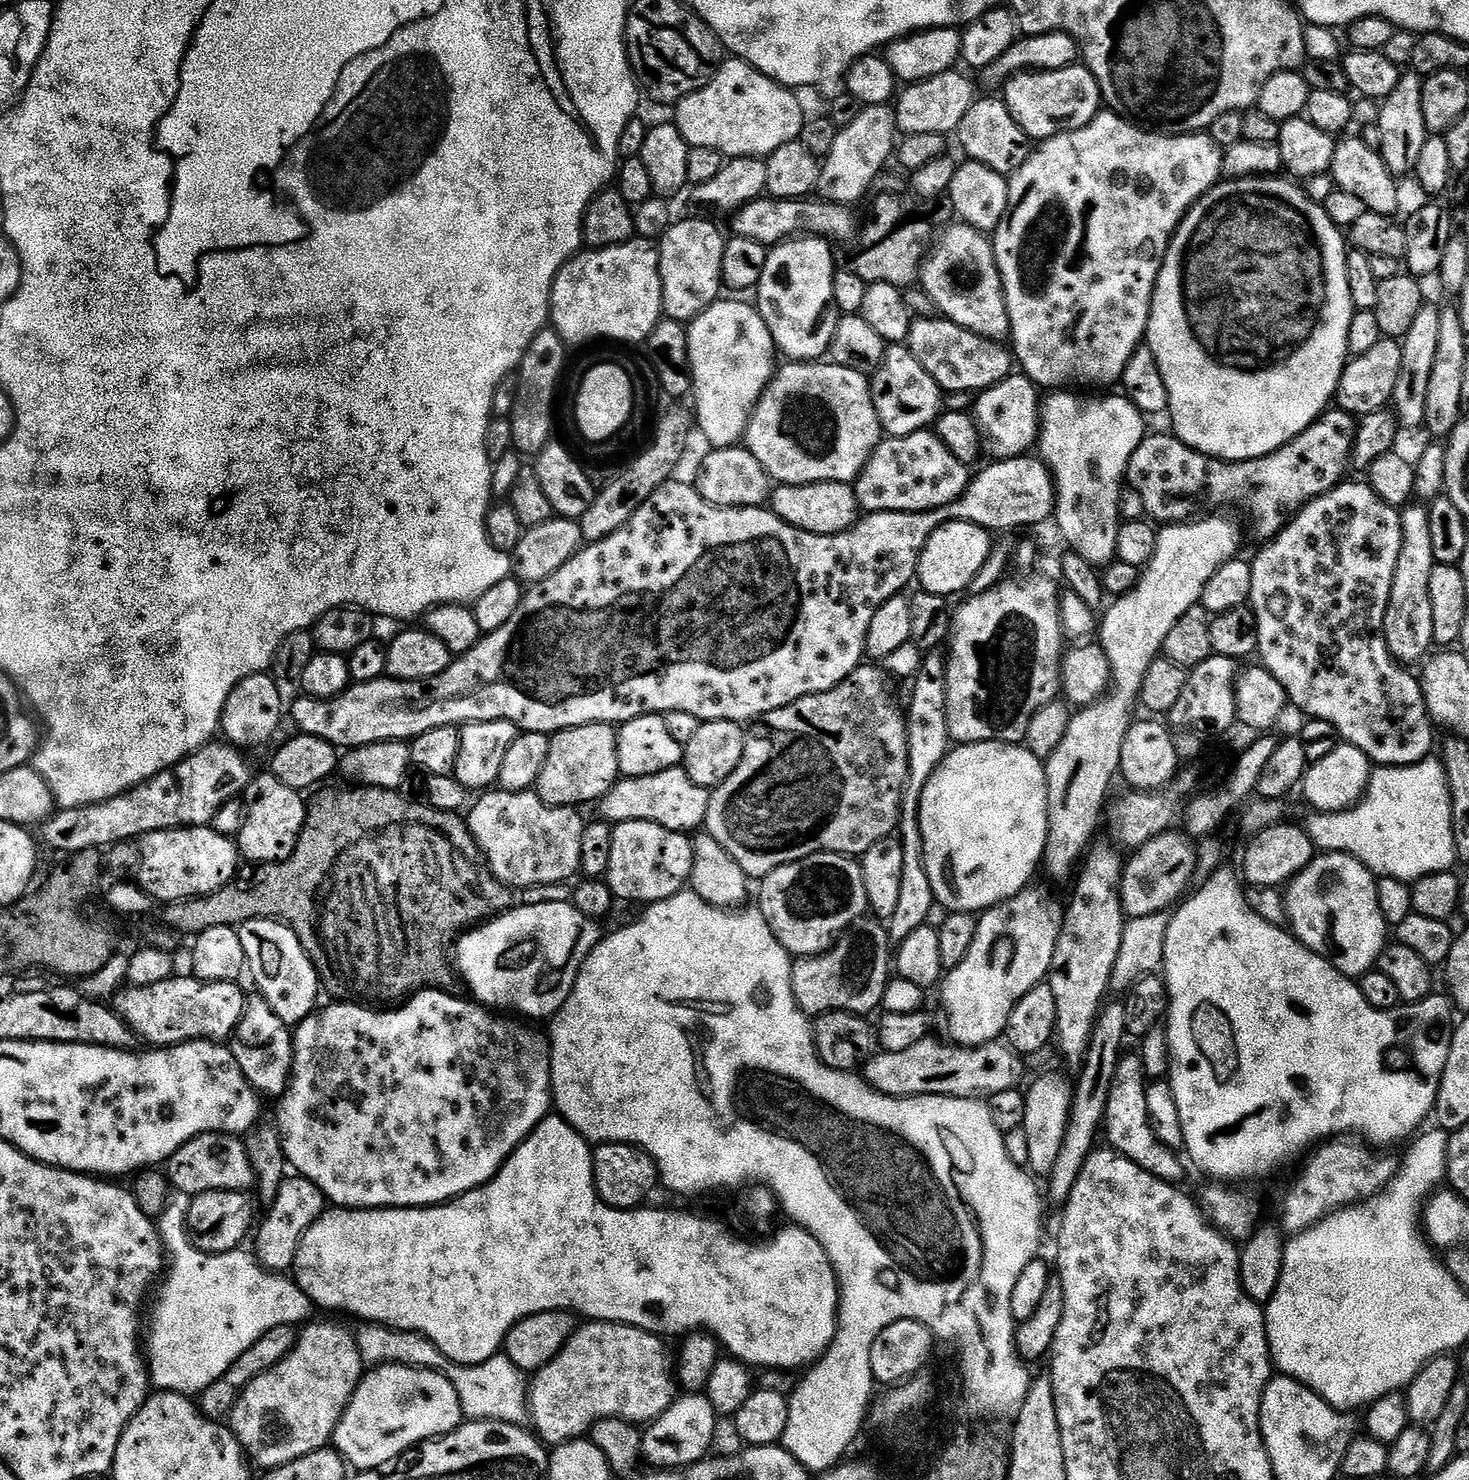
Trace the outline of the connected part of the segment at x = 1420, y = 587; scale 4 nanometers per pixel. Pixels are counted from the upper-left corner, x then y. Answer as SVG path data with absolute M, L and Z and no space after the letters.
M1401 564L1397 568L1383 632L1389 650L1399 665L1416 664L1431 653L1431 647L1433 649L1435 643L1431 590L1433 570L1434 566L1430 564L1427 566Z

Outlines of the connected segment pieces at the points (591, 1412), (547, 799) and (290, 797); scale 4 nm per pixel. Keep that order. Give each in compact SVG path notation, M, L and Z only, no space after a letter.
M592 1322L589 1323L588 1328L583 1328L568 1342L564 1347L562 1353L552 1361L551 1364L540 1368L535 1373L536 1381L530 1384L530 1420L531 1423L536 1423L543 1443L548 1446L555 1446L557 1444L567 1444L569 1440L578 1440L587 1437L591 1433L592 1428L597 1423L604 1420L627 1420L633 1426L647 1426L652 1421L658 1419L663 1412L670 1407L678 1398L678 1372L674 1367L674 1356L668 1353L668 1348L663 1339L657 1333L647 1332L641 1328L635 1328L629 1324L610 1324L607 1322Z
M589 724L586 728L571 729L568 738L568 745L564 749L551 747L546 766L534 785L535 791L545 804L555 805L557 808L583 806L591 800L603 800L622 776L617 729L610 724Z
M279 782L272 785L257 798L244 820L238 835L240 855L245 861L257 860L257 865L278 864L281 860L289 860L296 847L300 845L300 833L308 819L308 808L297 789Z

